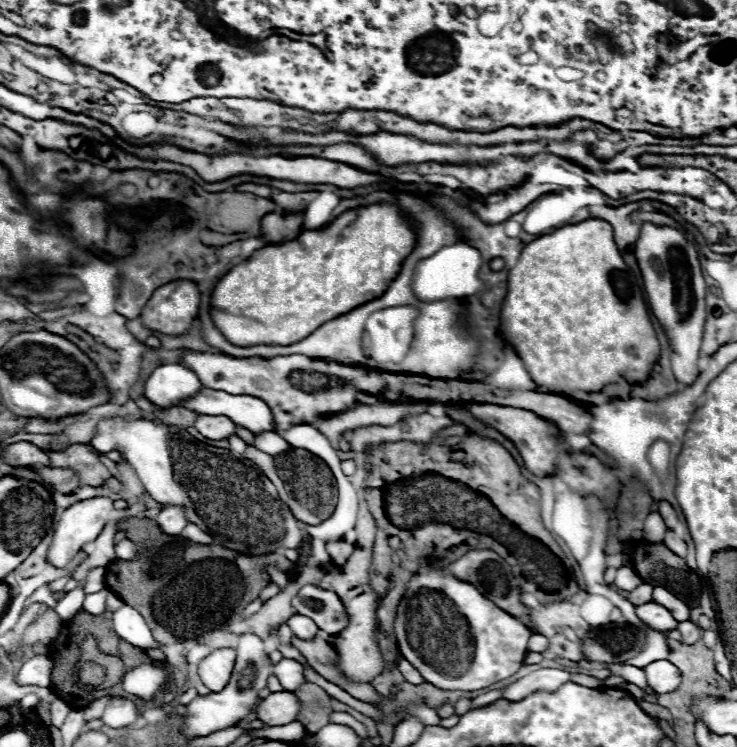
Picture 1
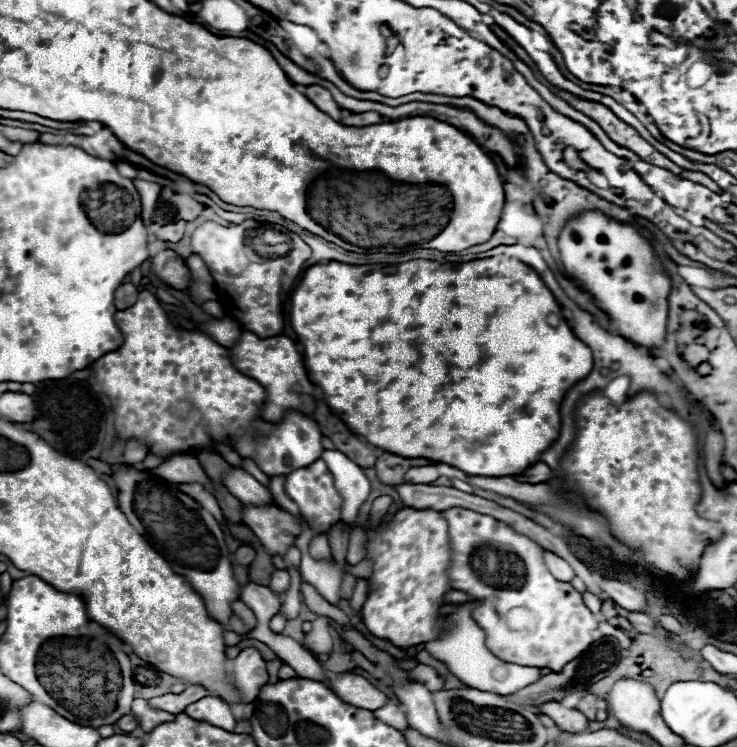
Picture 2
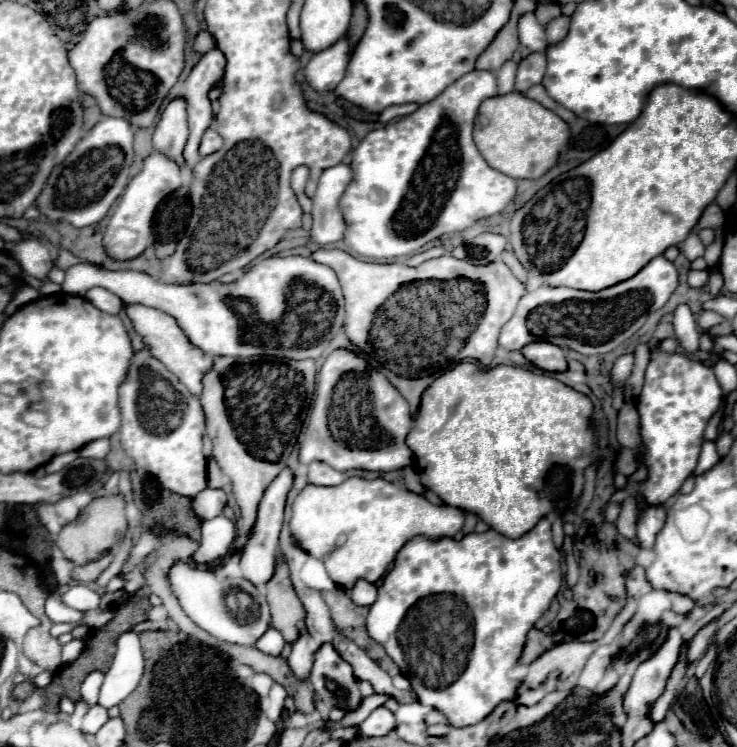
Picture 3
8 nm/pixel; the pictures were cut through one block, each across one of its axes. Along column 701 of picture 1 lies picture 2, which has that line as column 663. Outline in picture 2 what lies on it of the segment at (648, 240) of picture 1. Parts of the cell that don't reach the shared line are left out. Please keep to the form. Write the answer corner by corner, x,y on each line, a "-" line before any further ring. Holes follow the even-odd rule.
584,210
562,228
558,250
568,278
576,282
602,312
610,314
618,334
626,338
626,342
642,350
654,350
664,344
672,282
650,240
644,238
638,228
608,218
600,210

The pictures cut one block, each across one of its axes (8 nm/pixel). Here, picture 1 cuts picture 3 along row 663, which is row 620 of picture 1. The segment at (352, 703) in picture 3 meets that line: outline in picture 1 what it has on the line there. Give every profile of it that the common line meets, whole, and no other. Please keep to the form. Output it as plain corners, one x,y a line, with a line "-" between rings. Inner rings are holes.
304,586
292,598
292,606
298,614
312,618
324,632
332,636
348,624
348,616
344,612
340,598
330,590
322,590
320,586

